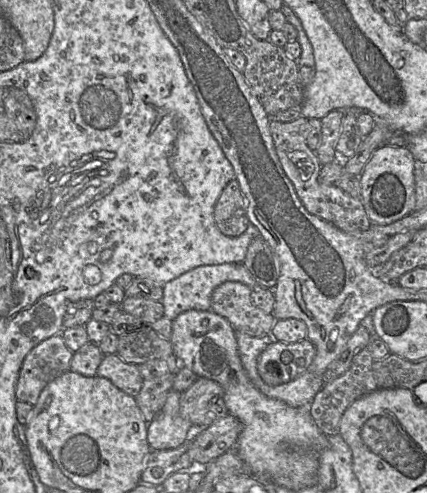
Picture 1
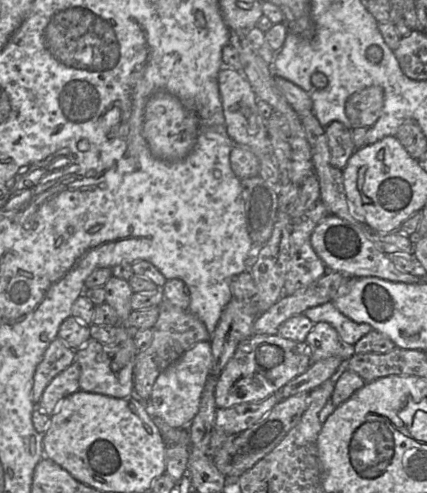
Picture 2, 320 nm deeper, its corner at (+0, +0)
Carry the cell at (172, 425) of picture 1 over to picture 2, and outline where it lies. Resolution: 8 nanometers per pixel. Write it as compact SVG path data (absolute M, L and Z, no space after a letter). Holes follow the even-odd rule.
M210 341L198 342L184 352L179 359L163 370L156 378L147 402L152 415L172 428L188 427L198 412L202 391L210 374L211 366Z

